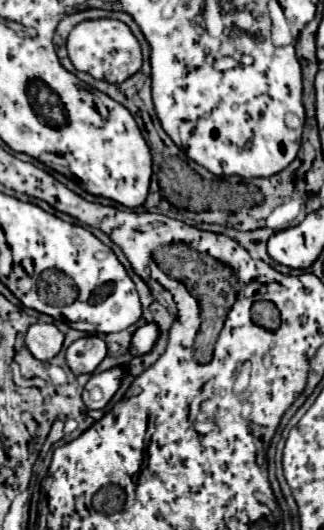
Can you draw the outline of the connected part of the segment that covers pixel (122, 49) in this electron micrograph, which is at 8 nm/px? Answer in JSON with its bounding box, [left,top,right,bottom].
[67,18,141,82]

